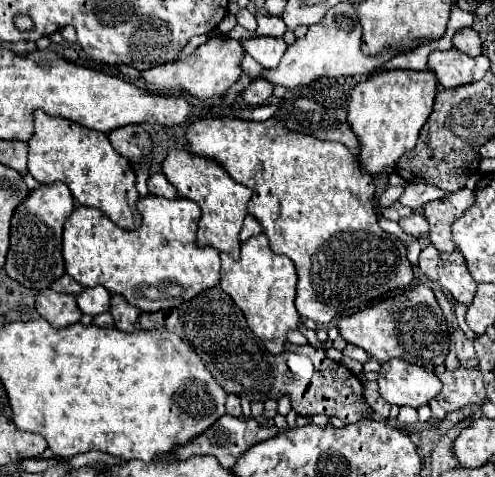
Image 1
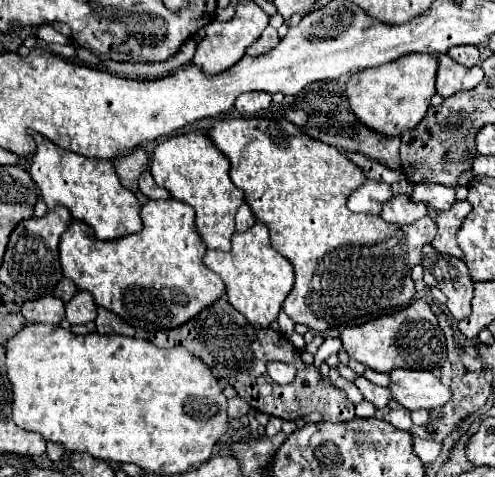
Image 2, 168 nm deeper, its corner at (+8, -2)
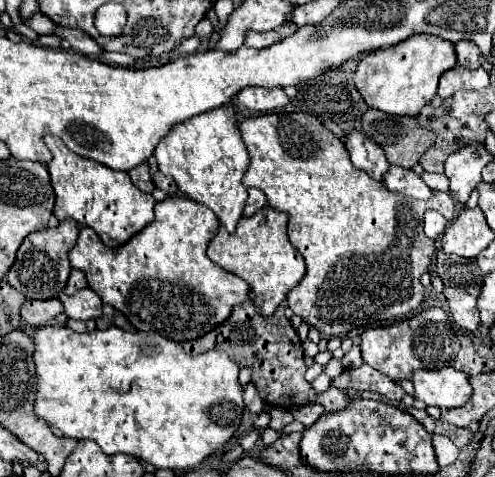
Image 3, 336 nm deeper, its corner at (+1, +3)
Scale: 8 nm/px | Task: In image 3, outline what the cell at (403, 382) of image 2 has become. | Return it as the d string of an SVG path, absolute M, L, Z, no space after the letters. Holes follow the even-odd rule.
M455 368L415 370L411 382L417 400L423 400L427 406L439 406L441 410L459 408L471 396L467 376Z

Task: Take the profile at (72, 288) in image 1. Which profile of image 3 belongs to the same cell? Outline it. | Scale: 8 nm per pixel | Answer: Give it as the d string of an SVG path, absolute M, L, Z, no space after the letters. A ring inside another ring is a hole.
M71 270L71 274L69 274L69 280L67 280L67 284L65 284L65 294L67 296L71 296L71 294L75 294L77 290L83 290L83 288L87 288L87 280L85 280L85 274L83 272L79 272L79 270Z

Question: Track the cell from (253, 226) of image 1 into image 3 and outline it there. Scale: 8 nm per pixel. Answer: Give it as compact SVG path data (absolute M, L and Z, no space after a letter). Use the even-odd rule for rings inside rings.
M249 188L249 200L247 200L247 204L245 204L245 216L251 216L253 212L257 212L257 210L261 210L261 208L265 208L265 204L267 204L267 200L265 200L265 194L261 192L261 190L255 190L255 188Z

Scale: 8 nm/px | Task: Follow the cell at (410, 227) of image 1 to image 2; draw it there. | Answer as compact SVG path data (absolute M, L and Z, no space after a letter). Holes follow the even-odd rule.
M394 195L392 199L388 199L388 203L384 203L380 217L388 223L406 225L406 223L414 223L416 219L424 217L426 213L428 213L426 205L412 203L408 195Z

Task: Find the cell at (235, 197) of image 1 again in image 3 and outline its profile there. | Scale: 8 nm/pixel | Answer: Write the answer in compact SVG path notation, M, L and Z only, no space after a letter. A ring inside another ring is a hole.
M231 104L209 110L175 126L175 130L171 130L155 148L155 158L159 170L171 176L185 196L211 208L221 226L229 234L235 234L247 202L247 188L241 184L241 178L249 168L249 154L241 140L235 122L235 108Z

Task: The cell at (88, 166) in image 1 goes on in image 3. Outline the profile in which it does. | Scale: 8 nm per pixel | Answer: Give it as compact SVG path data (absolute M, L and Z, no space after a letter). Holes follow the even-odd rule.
M45 136L45 144L53 154L53 160L47 164L47 170L51 176L51 186L55 190L53 214L59 220L73 218L81 226L93 228L103 240L103 244L109 248L125 244L133 234L143 230L153 220L153 196L141 192L131 182L127 172L111 170L99 162L77 156L57 136Z

